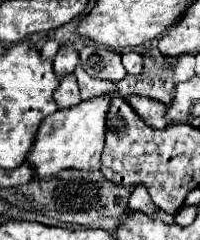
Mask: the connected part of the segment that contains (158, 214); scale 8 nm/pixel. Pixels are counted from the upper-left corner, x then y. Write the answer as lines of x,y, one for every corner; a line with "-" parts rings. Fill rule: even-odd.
144,185
134,187
134,191
132,191
132,195
130,195
130,201
128,201
128,207
130,207
132,211
142,211
142,213
146,213
148,217
158,219
158,221
164,221
164,223
172,223
172,221
174,221
174,215
164,213
164,211
156,209
156,205
152,205
152,199
150,199
148,189
146,189

